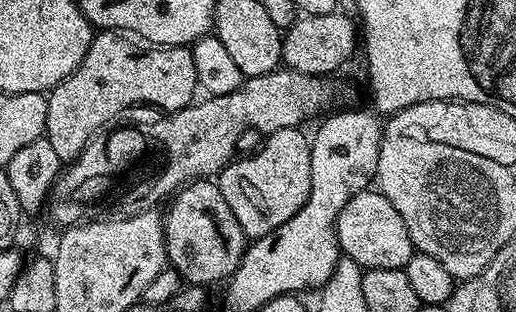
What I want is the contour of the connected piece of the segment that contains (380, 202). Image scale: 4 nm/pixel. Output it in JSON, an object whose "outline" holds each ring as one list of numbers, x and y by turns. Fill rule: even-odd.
{"outline":[[370,188,359,192,339,212,337,217,337,244,344,257,350,258,365,270,391,268,404,270,413,255,413,241,403,224,403,216,395,212,395,204,387,200,376,189]]}

